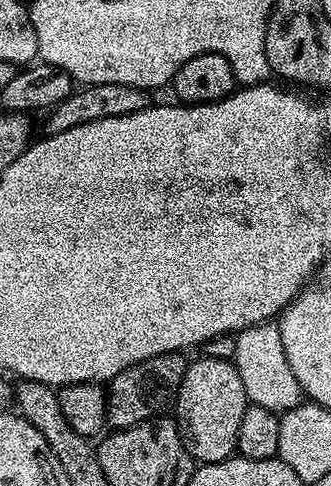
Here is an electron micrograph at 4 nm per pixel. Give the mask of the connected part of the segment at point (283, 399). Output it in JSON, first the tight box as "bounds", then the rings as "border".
{"bounds":[233,323,304,414],"border":[[[277,323],[257,324],[234,336],[235,354],[233,363],[244,384],[244,394],[256,406],[264,406],[279,414],[303,403],[304,393],[292,366],[288,366],[288,354],[284,354],[284,342],[280,338]]]}

